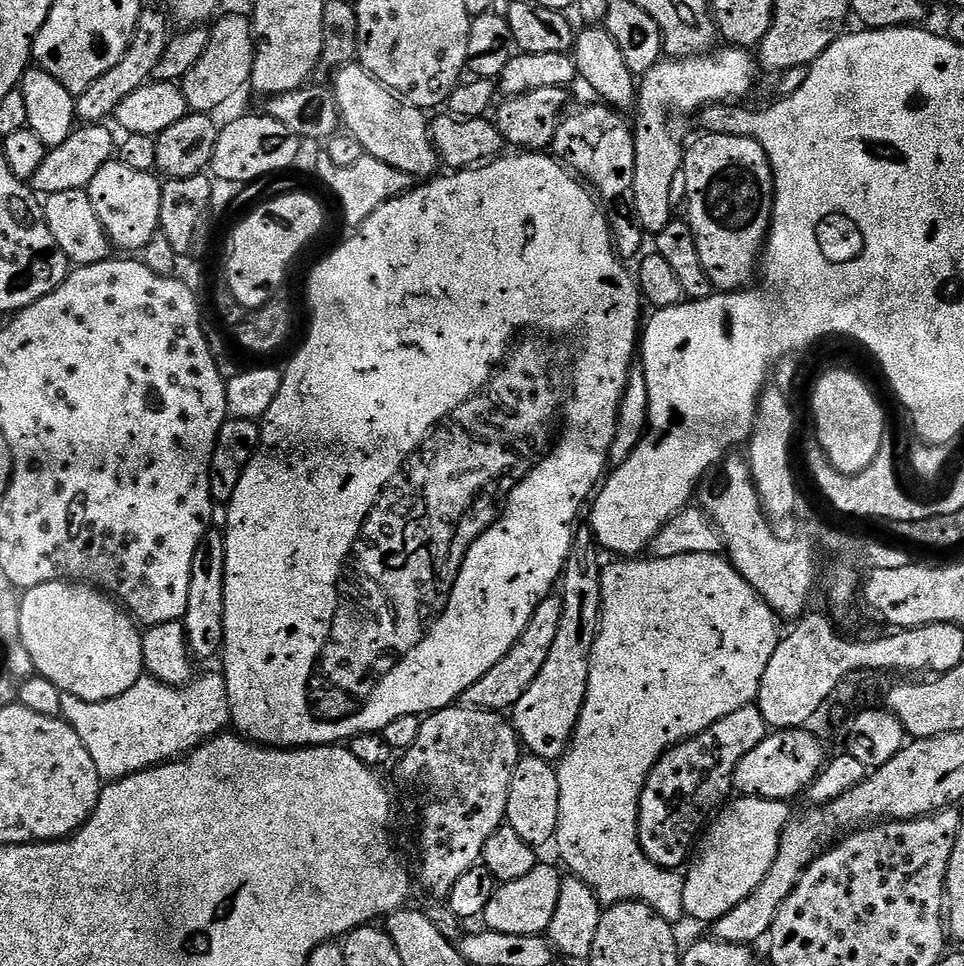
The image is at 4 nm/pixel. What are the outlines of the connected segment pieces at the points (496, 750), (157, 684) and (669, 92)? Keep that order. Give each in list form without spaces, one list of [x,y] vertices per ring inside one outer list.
[[[453,706],[444,708],[440,712],[433,712],[423,717],[418,738],[410,747],[403,749],[400,765],[396,768],[396,776],[400,779],[400,784],[408,792],[420,792],[420,876],[418,872],[418,884],[425,888],[432,896],[447,898],[450,890],[454,890],[454,882],[466,874],[466,870],[477,867],[481,863],[480,855],[486,846],[486,838],[494,834],[505,823],[508,815],[508,799],[510,798],[510,782],[514,778],[514,770],[518,762],[522,759],[522,745],[520,736],[512,725],[511,719],[507,715],[499,712],[487,712],[481,708],[465,708],[463,706]]]
[[[216,671],[199,676],[183,686],[169,686],[145,674],[138,682],[134,682],[134,686],[130,686],[130,690],[126,690],[126,694],[113,700],[89,704],[74,694],[62,692],[60,716],[74,730],[74,734],[82,738],[82,746],[86,746],[90,758],[94,758],[94,766],[98,766],[101,781],[121,780],[135,772],[155,768],[157,764],[167,764],[168,761],[183,756],[185,752],[193,752],[198,745],[221,735],[231,725],[228,687],[223,675]]]
[[[724,46],[721,52],[717,50],[709,51],[703,56],[686,56],[683,58],[664,58],[659,64],[655,64],[652,69],[639,81],[638,84],[638,99],[634,105],[634,113],[636,112],[636,120],[634,119],[634,131],[636,134],[636,153],[634,154],[634,210],[638,210],[638,222],[644,227],[645,233],[655,234],[666,230],[666,226],[671,224],[674,219],[672,213],[672,187],[677,187],[678,177],[681,175],[684,167],[684,154],[686,151],[685,145],[680,145],[680,140],[676,137],[676,132],[672,129],[672,118],[674,116],[688,116],[699,113],[701,108],[706,108],[710,104],[723,104],[725,102],[740,102],[743,101],[743,96],[751,90],[756,84],[756,72],[758,73],[758,64],[754,59],[751,51],[742,48],[733,48],[731,46]]]

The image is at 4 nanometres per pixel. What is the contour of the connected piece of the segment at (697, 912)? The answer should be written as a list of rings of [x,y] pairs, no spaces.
[[[740,796],[725,804],[716,813],[699,837],[694,855],[686,868],[684,914],[689,921],[701,920],[705,926],[711,925],[718,918],[722,918],[722,914],[730,914],[730,910],[734,910],[734,906],[738,906],[742,898],[750,898],[750,894],[754,894],[758,882],[766,878],[770,866],[774,866],[774,858],[778,858],[778,846],[784,827],[794,816],[794,812],[788,808],[791,807],[783,800],[767,800],[761,796]]]

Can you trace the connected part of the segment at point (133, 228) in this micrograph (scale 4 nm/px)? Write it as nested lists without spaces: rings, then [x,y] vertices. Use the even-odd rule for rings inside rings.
[[[113,158],[108,161],[106,166],[102,166],[102,170],[98,170],[98,174],[94,174],[94,178],[88,183],[86,191],[90,202],[94,202],[94,214],[98,214],[98,222],[102,222],[104,232],[113,245],[119,251],[120,248],[124,251],[121,253],[139,253],[146,246],[146,242],[150,242],[150,238],[154,238],[154,234],[160,231],[160,203],[162,202],[160,190],[162,184],[161,181],[156,181],[156,178],[151,172],[130,170],[130,166],[121,164],[119,159]]]

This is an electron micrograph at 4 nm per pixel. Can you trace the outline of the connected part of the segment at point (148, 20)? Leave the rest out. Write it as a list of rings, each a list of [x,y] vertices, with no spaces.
[[[141,7],[134,38],[126,54],[122,54],[122,62],[118,62],[114,70],[106,70],[102,78],[90,82],[90,86],[86,86],[86,90],[76,96],[76,114],[81,121],[104,122],[107,121],[107,116],[108,119],[115,117],[118,106],[122,104],[122,98],[130,98],[134,90],[153,79],[154,66],[158,66],[158,61],[162,59],[162,53],[165,52],[170,39],[170,16],[163,7],[160,8]]]

